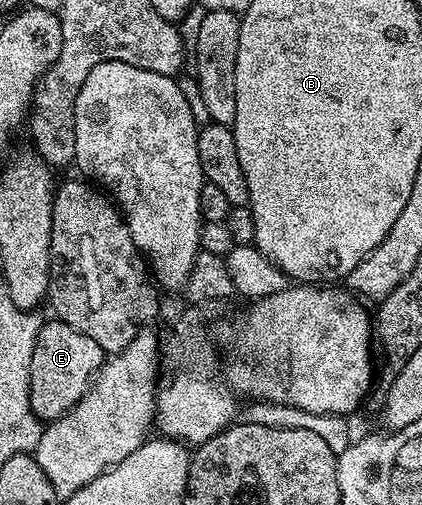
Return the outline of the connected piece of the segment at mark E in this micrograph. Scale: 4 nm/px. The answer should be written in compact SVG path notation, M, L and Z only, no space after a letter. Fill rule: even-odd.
M55 318L41 323L34 342L34 358L30 358L30 404L42 422L62 418L86 394L92 377L99 372L106 354L94 338L86 338L74 326Z

